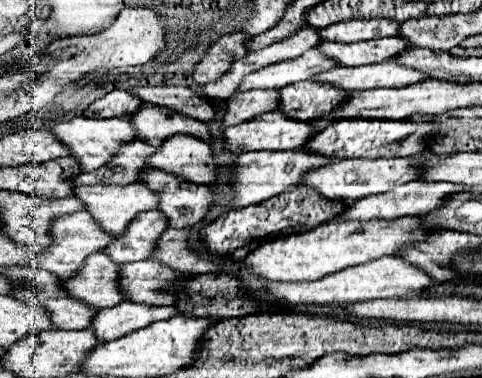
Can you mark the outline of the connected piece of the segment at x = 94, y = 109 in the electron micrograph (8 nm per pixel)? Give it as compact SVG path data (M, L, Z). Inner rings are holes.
M111 91L107 97L95 101L83 113L85 117L123 117L141 109L145 103L127 91Z

